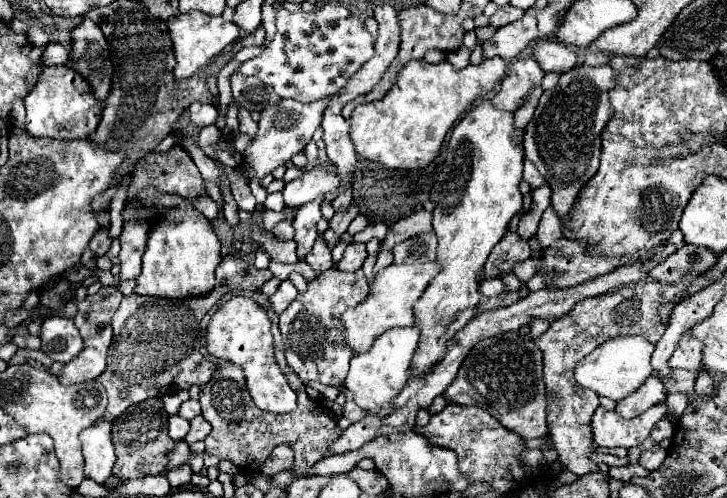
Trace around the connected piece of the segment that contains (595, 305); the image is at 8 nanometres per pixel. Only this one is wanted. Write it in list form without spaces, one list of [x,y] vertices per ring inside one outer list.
[[[684,277],[676,285],[658,283],[652,279],[632,283],[622,287],[620,291],[598,295],[584,299],[582,303],[576,303],[572,311],[568,311],[562,319],[556,319],[550,323],[548,331],[536,339],[536,345],[544,353],[544,381],[546,381],[546,397],[548,397],[548,427],[550,437],[554,441],[554,447],[558,451],[560,463],[566,465],[568,471],[576,475],[586,475],[598,469],[594,461],[590,461],[592,451],[592,427],[590,419],[596,411],[598,395],[590,389],[582,389],[572,375],[574,365],[584,359],[588,353],[592,353],[596,347],[606,343],[614,337],[626,337],[626,335],[642,335],[650,339],[650,343],[658,343],[658,339],[664,335],[664,325],[660,321],[658,309],[660,303],[672,301],[676,295],[682,295],[690,281],[696,277]]]

